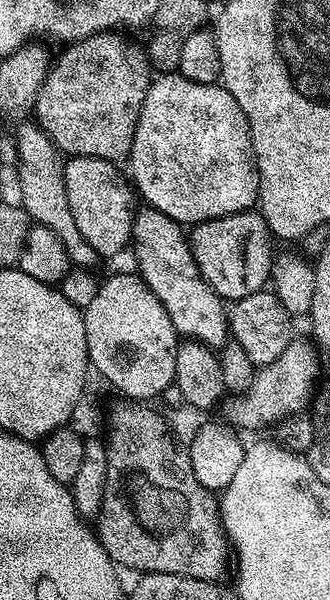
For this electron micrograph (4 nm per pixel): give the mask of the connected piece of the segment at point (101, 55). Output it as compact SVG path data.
M116 30L98 31L85 39L76 40L64 48L61 56L52 60L43 89L39 89L35 104L36 122L44 129L58 151L66 156L99 157L108 163L128 160L135 141L139 113L151 82L151 68L146 48L124 39Z

